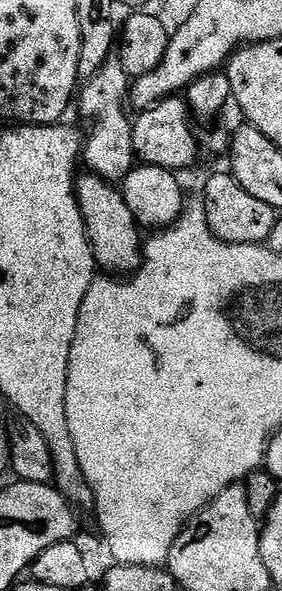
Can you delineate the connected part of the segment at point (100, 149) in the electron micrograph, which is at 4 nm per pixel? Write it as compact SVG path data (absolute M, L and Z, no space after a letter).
M109 60L92 78L86 79L82 83L77 94L77 110L78 106L79 114L85 121L95 122L91 126L91 131L86 131L85 134L81 155L82 165L90 173L101 176L107 182L121 184L129 176L129 172L135 169L137 159L133 148L133 128L131 127L133 118L132 115L127 115L127 110L129 111L129 79L125 68L121 68L118 60Z

